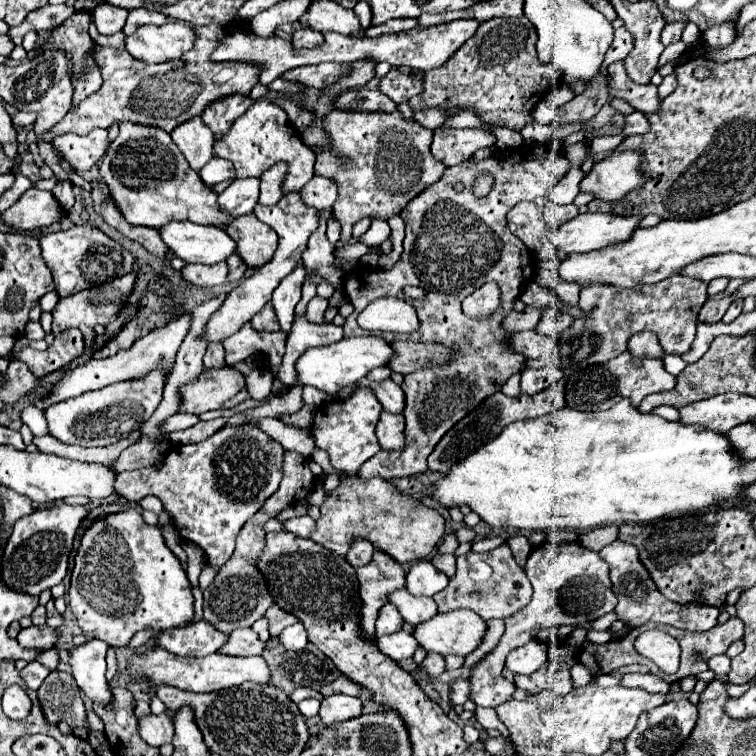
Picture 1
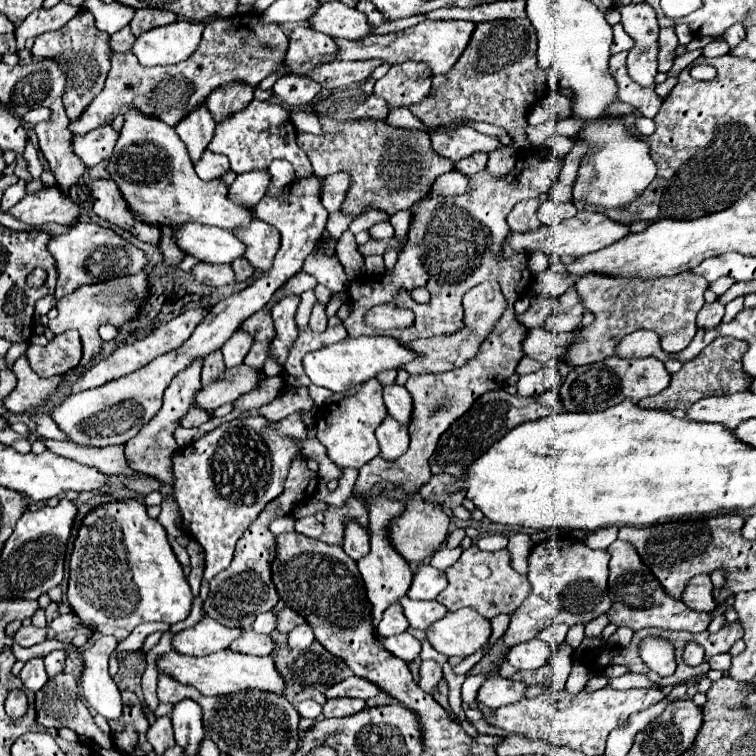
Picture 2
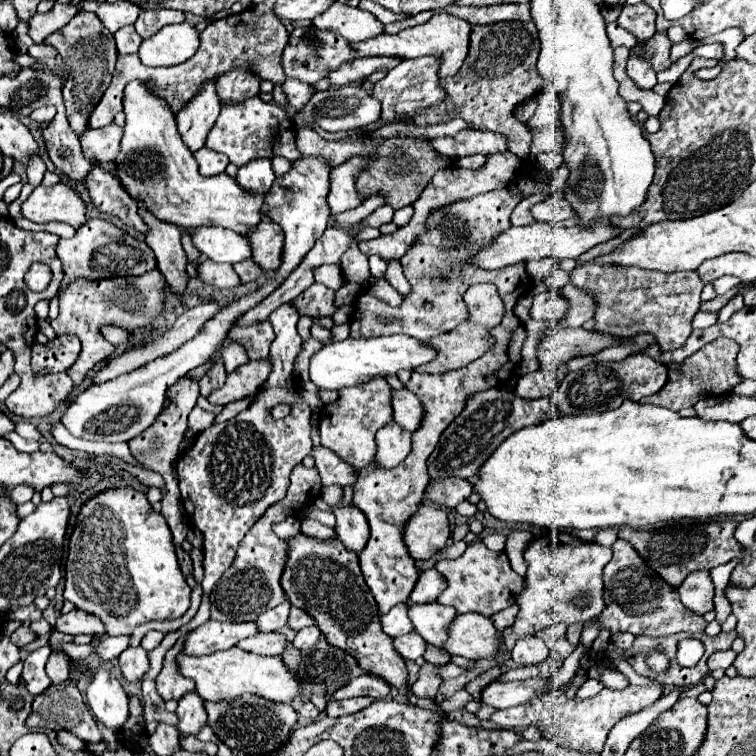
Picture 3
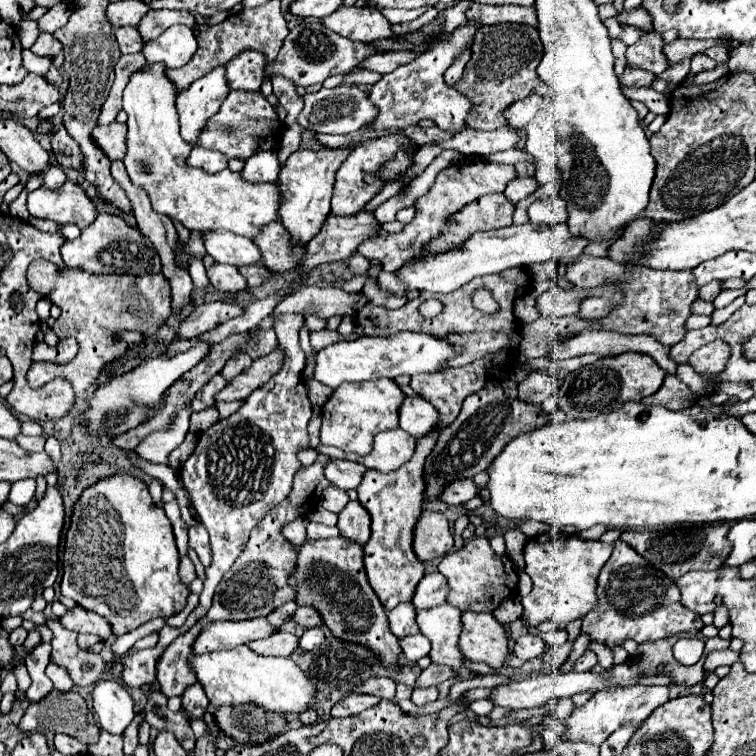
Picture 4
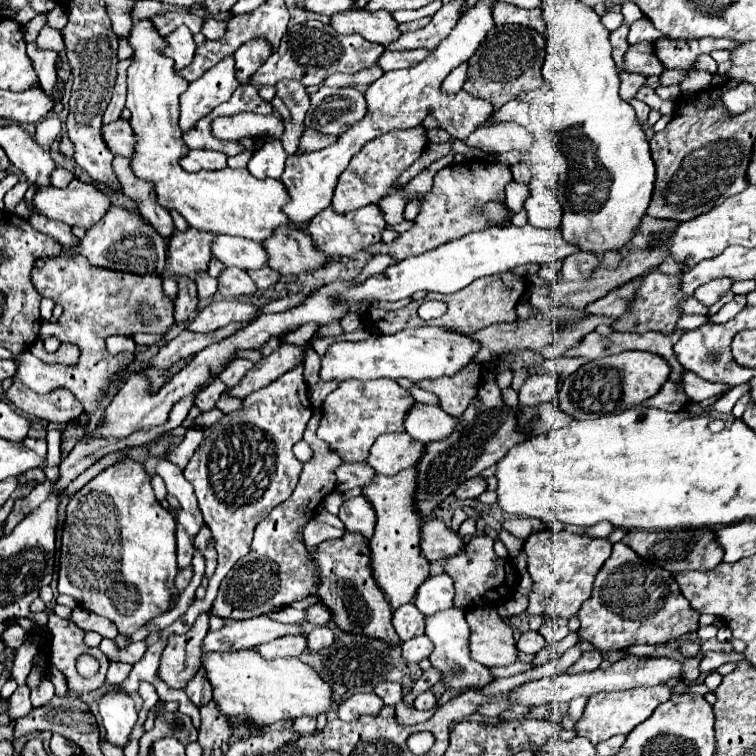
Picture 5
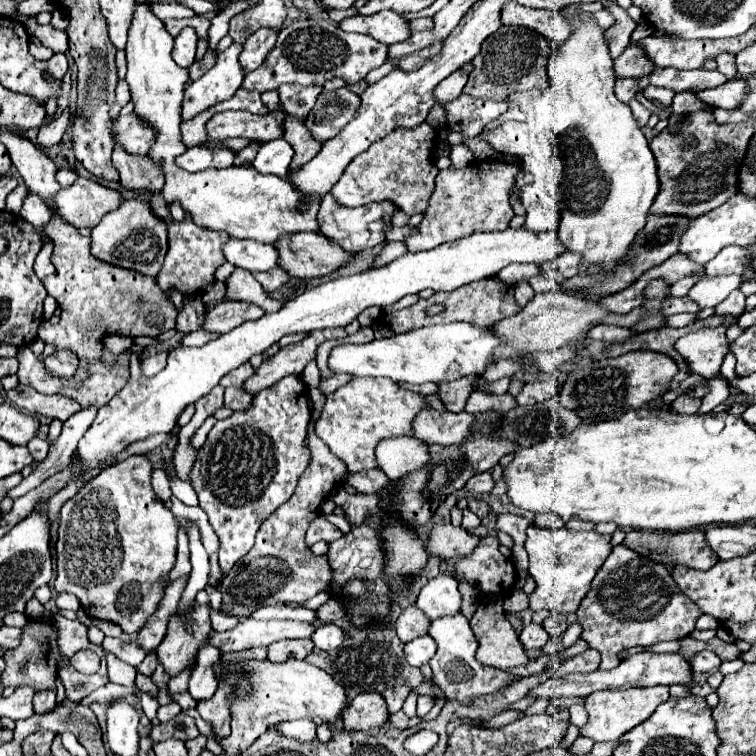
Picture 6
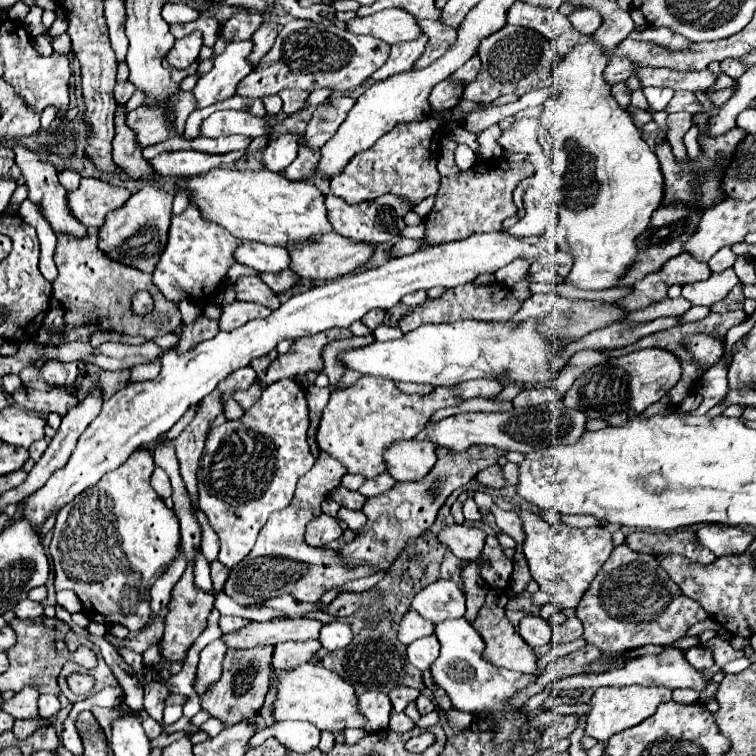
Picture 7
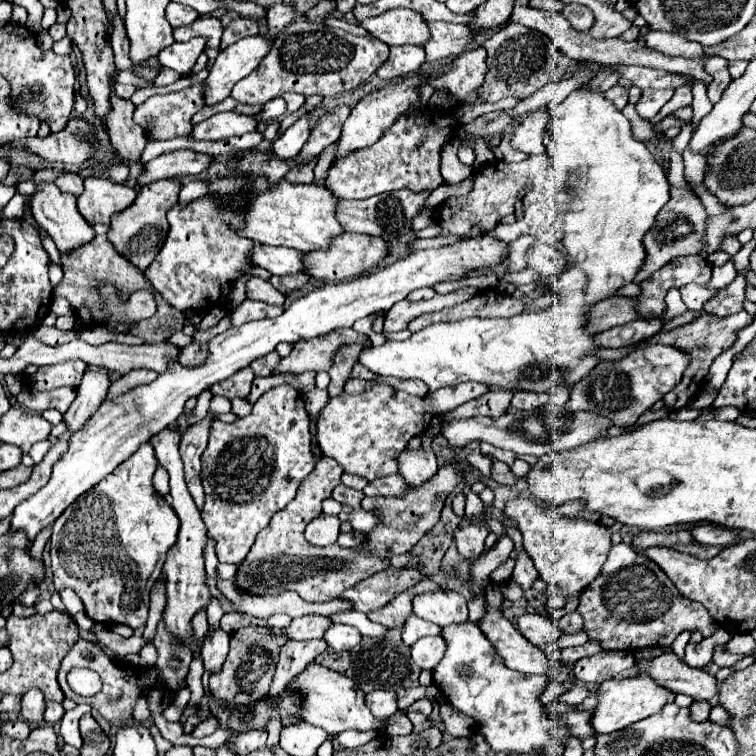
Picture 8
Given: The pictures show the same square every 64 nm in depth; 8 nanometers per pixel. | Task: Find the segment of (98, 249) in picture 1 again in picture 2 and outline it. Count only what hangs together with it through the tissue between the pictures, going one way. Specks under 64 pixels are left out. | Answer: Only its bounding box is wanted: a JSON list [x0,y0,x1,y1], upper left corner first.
[48,222,148,300]

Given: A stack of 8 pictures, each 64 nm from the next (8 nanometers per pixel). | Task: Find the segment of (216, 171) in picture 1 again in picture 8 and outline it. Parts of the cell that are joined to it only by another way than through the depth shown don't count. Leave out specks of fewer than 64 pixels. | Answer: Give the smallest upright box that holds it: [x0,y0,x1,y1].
[136,150,212,188]

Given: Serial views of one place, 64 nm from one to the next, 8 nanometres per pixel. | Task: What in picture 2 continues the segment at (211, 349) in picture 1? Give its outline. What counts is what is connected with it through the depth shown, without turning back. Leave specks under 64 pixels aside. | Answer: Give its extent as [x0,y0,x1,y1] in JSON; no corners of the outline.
[202,350,226,386]

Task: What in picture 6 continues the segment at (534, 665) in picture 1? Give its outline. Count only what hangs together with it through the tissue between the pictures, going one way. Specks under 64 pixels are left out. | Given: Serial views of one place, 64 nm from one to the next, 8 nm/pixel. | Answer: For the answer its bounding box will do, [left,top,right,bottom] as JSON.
[520,622,548,650]

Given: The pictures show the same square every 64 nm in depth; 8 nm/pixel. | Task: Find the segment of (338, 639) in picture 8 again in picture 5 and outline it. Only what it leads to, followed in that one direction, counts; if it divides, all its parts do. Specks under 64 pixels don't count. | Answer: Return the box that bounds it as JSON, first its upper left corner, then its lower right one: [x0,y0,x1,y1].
[306,626,334,650]

